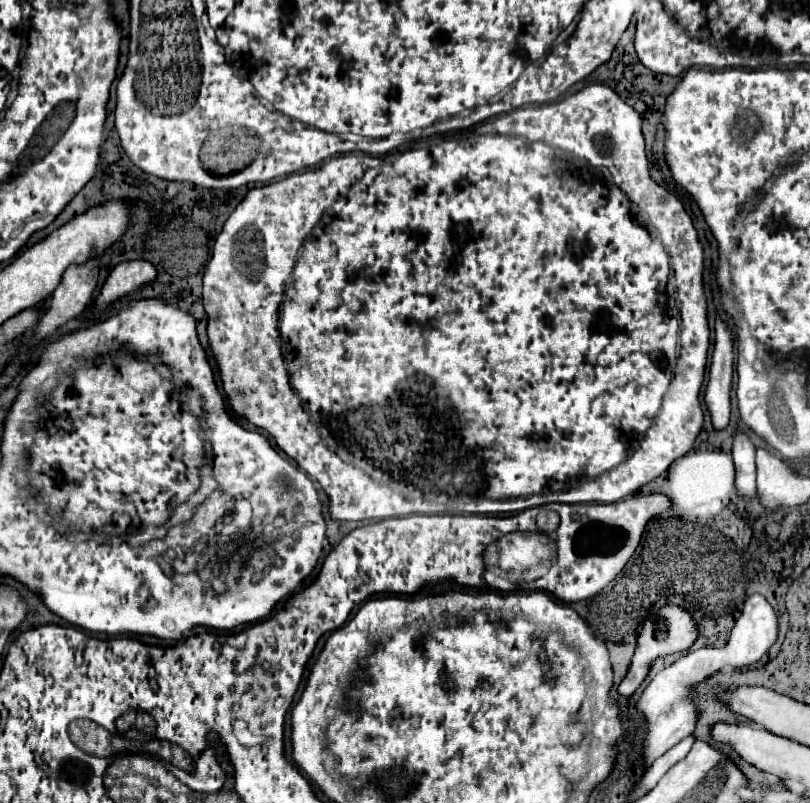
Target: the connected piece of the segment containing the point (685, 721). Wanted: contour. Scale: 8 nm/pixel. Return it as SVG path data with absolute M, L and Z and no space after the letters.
M760 594L748 596L742 607L742 615L736 621L730 641L724 649L716 647L704 647L692 653L686 653L680 657L674 665L662 669L644 689L642 697L636 703L636 711L646 721L646 735L642 743L642 767L650 769L650 765L664 755L668 749L672 749L676 743L680 743L686 735L694 731L698 709L690 701L690 687L698 681L704 681L712 673L720 669L736 669L736 667L748 667L756 661L760 661L768 649L778 639L778 615L774 613L772 605Z

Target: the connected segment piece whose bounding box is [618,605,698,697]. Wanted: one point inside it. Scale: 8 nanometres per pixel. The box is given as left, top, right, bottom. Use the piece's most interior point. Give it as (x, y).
(671, 629)

